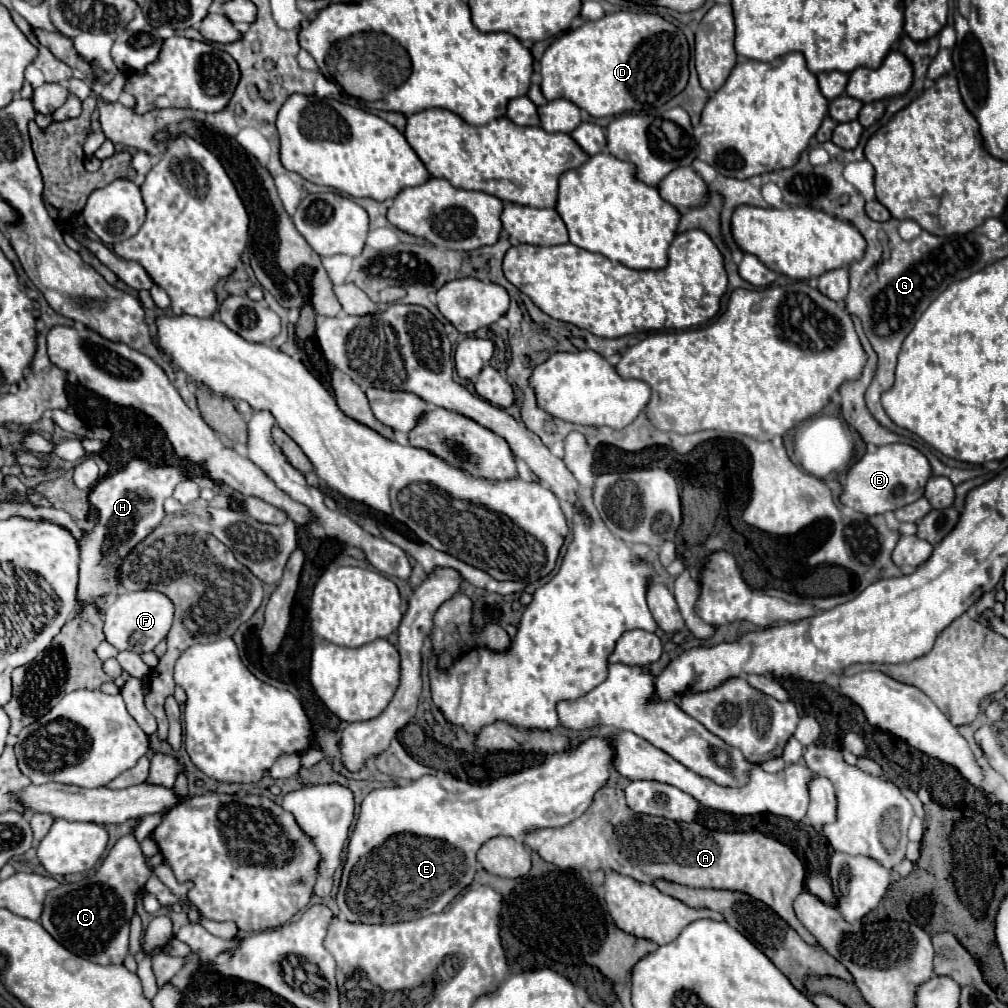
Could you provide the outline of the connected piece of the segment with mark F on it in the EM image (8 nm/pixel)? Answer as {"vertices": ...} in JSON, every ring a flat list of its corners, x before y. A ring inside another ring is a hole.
{"vertices":[[138,590,120,594,112,604,108,604,104,614,104,634,106,640,118,650,148,652,164,640,172,628,174,604,172,600,158,590]]}

